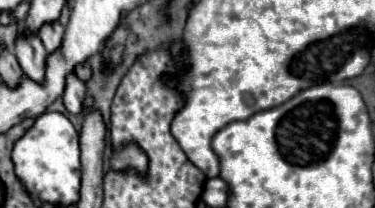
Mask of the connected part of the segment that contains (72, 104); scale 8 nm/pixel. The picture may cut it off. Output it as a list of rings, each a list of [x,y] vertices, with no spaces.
[[[76,73],[66,75],[66,87],[64,87],[64,107],[70,111],[70,114],[76,115],[82,111],[82,103],[86,97],[86,83],[76,77]]]

